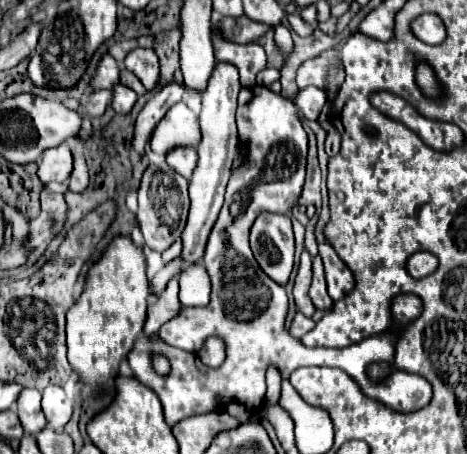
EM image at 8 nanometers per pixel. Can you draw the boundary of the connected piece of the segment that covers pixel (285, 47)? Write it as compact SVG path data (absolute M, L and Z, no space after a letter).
M276 26L276 44L287 58L293 51L294 42L291 36L291 32L286 26Z

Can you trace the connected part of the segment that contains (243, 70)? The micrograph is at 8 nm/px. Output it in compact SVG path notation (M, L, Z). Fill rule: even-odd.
M214 30L214 48L216 48L216 60L232 62L238 72L244 88L256 86L256 74L266 68L266 54L264 48L258 44L232 44L222 40L220 32Z

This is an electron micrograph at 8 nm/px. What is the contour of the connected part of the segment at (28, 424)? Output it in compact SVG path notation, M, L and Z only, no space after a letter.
M24 388L16 400L16 412L20 418L20 424L24 428L24 434L34 434L44 428L44 414L40 408L40 392Z

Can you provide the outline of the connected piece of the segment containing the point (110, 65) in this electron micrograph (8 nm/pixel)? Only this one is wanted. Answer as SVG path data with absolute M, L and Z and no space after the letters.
M104 54L98 62L98 70L92 76L90 84L94 84L94 88L96 88L96 84L102 84L102 88L112 88L118 82L118 72L120 72L120 68L118 68L116 60L110 54Z

